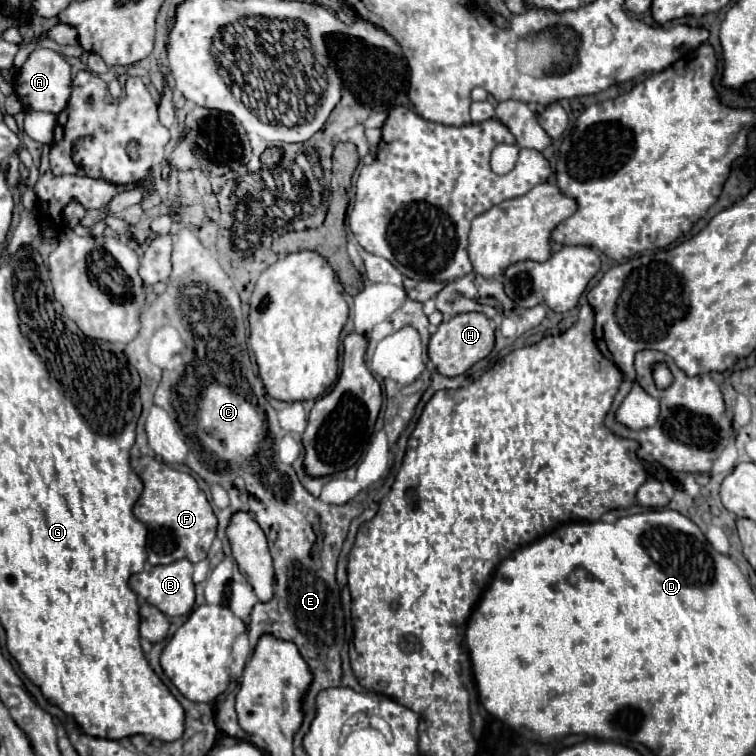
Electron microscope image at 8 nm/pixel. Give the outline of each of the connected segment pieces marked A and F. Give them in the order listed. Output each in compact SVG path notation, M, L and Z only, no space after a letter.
M35 49L25 65L19 71L19 81L15 85L15 93L19 95L21 103L33 111L49 111L59 113L65 109L69 95L71 95L71 67L59 53L51 49Z
M141 457L135 473L143 481L143 493L133 507L133 515L147 527L147 553L151 565L165 565L187 557L197 563L207 557L217 533L217 517L197 481L183 471L171 469L155 457Z

